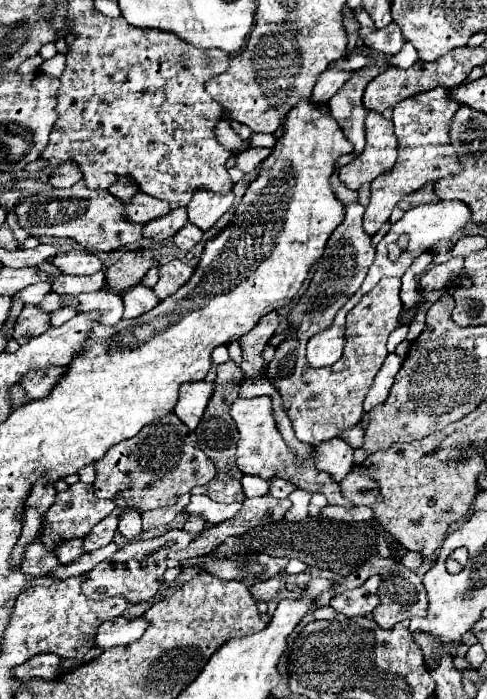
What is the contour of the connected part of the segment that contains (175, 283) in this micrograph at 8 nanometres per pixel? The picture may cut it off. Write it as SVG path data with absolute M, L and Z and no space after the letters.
M172 259L170 263L160 265L160 279L154 285L154 293L160 299L176 293L184 283L188 283L194 273L194 268L182 263L180 259Z

